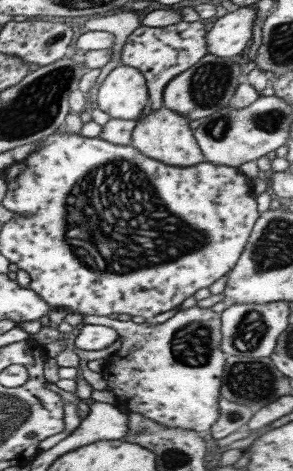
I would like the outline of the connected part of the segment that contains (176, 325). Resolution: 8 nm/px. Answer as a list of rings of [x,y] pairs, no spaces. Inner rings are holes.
[[[198,306],[179,310],[161,324],[149,322],[135,323],[132,320],[121,321],[109,316],[83,315],[85,324],[102,325],[116,330],[123,339],[115,354],[108,357],[102,373],[107,380],[107,389],[115,394],[117,404],[126,406],[129,412],[142,414],[166,428],[184,428],[196,430],[200,434],[210,432],[211,426],[220,416],[218,398],[220,398],[221,376],[226,366],[227,356],[222,352],[221,316],[212,308]]]

